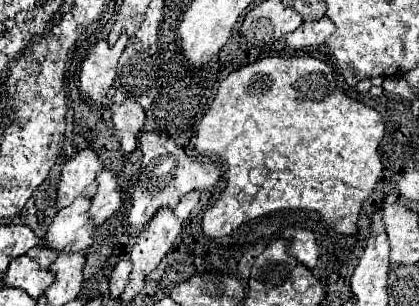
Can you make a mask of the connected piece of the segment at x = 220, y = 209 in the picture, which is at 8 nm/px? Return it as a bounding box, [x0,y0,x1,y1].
[195,55,385,237]

